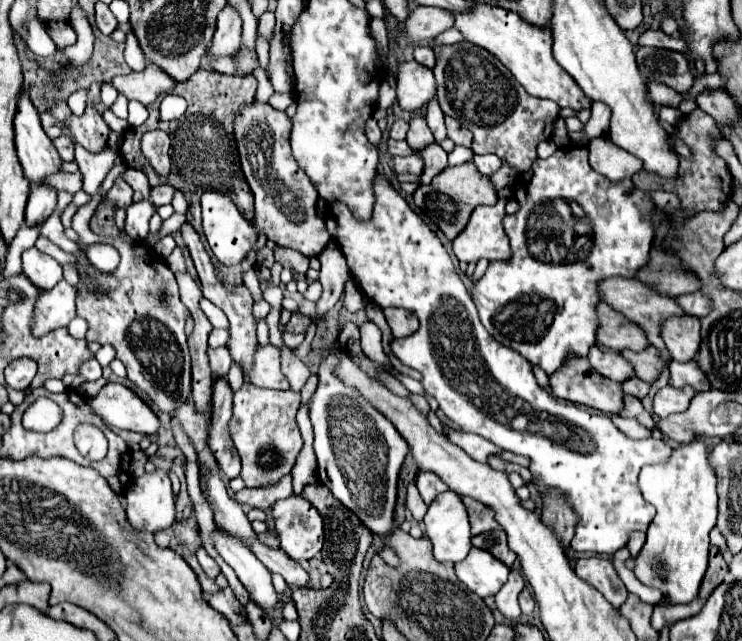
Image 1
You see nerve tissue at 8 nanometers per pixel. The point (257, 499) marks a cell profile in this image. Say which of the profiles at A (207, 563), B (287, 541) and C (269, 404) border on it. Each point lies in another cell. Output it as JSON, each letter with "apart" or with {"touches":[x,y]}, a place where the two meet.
{"A":"apart","B":{"touches":[281,499]},"C":{"touches":[268,484]}}

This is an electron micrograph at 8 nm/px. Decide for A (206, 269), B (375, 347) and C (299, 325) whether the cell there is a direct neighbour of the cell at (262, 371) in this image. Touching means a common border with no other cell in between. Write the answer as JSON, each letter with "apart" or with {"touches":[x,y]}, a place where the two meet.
{"A":{"touches":[253,362]},"B":"apart","C":"apart"}

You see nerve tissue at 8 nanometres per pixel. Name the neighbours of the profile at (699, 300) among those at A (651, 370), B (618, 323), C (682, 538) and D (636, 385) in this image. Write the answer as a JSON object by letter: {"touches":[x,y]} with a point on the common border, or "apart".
{"A":"apart","B":"apart","C":"apart","D":"apart"}

